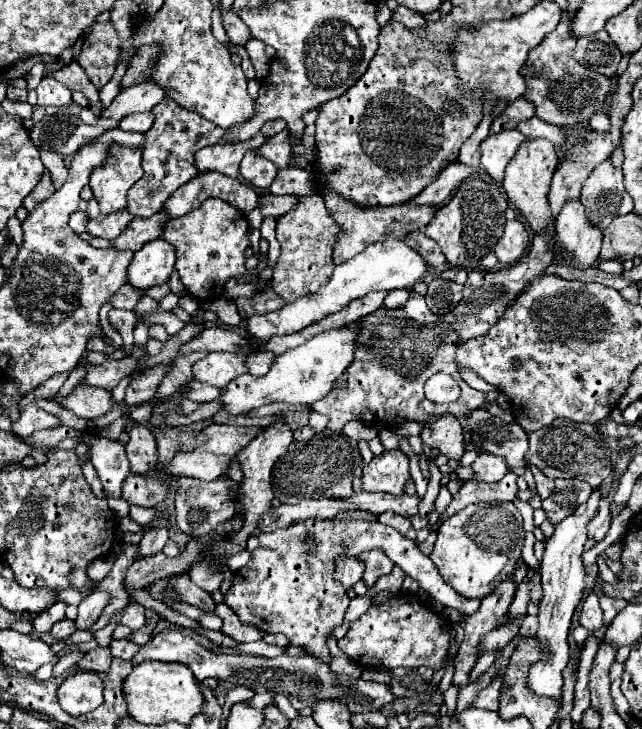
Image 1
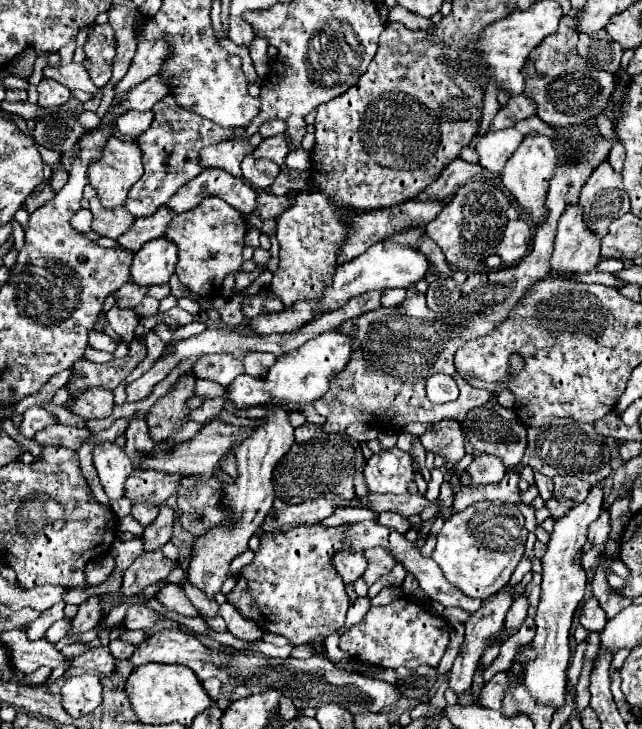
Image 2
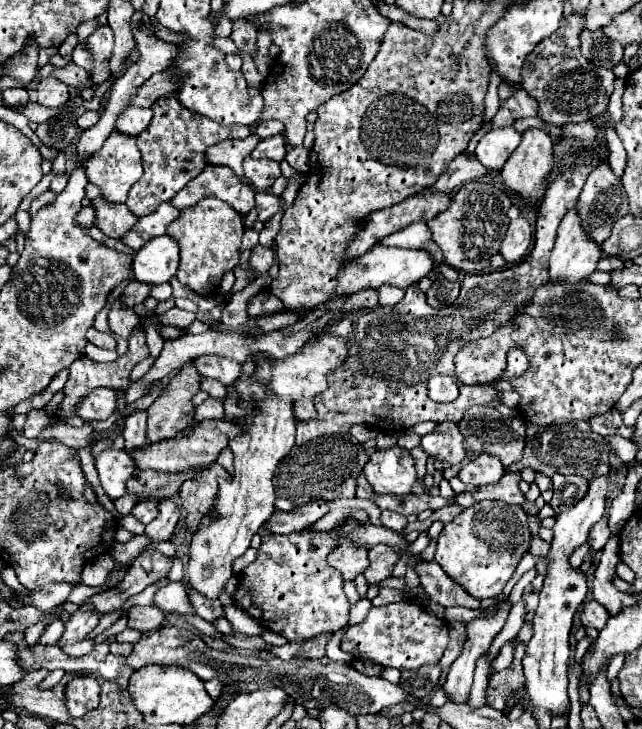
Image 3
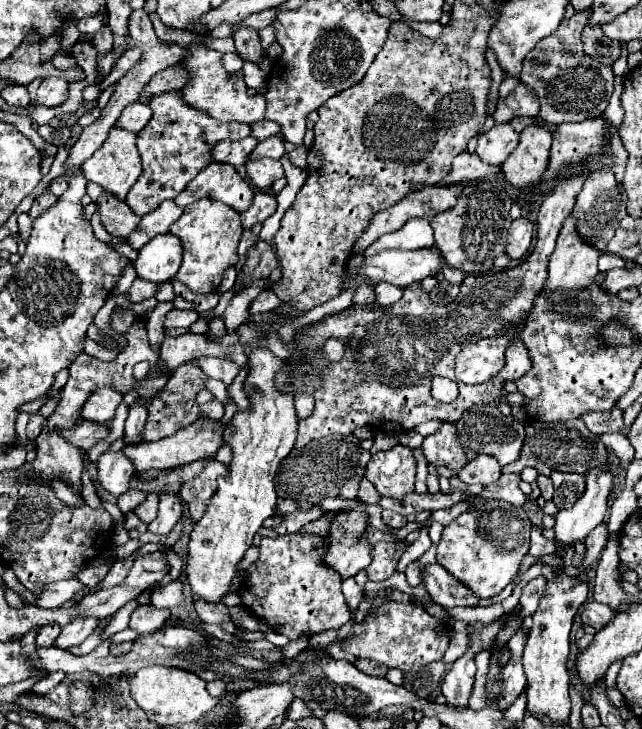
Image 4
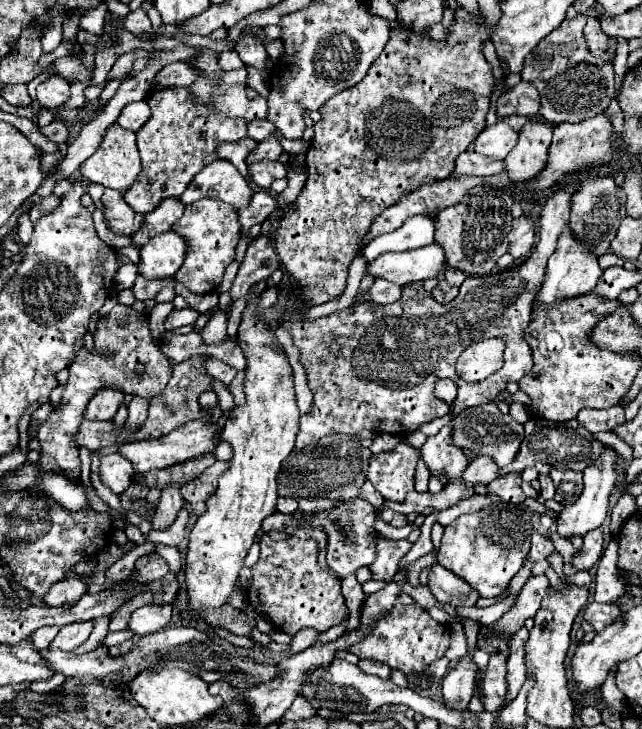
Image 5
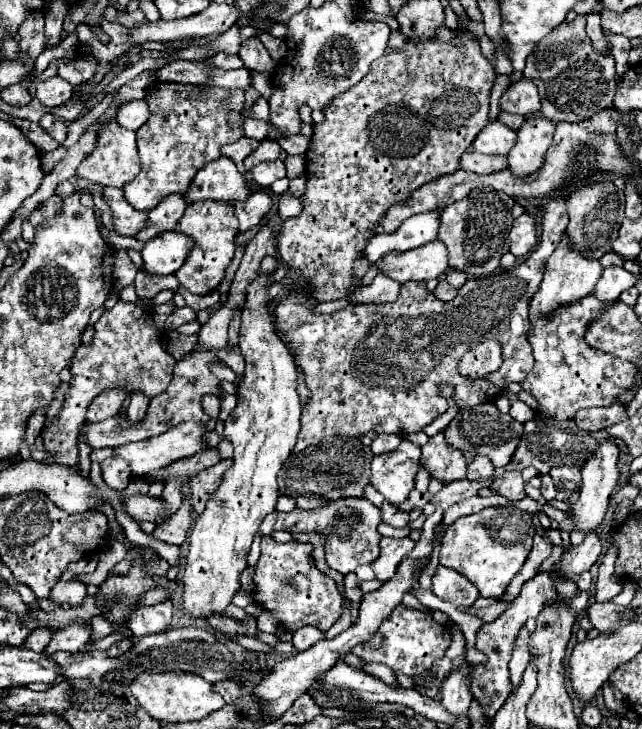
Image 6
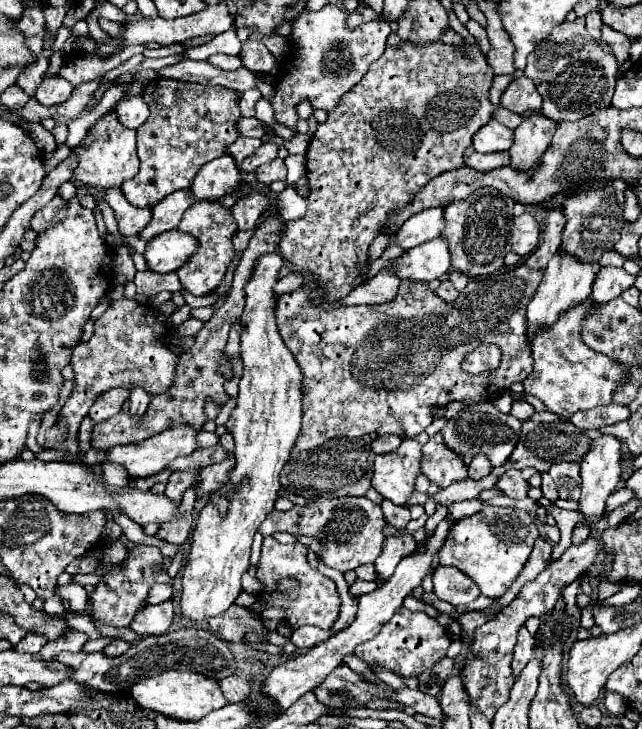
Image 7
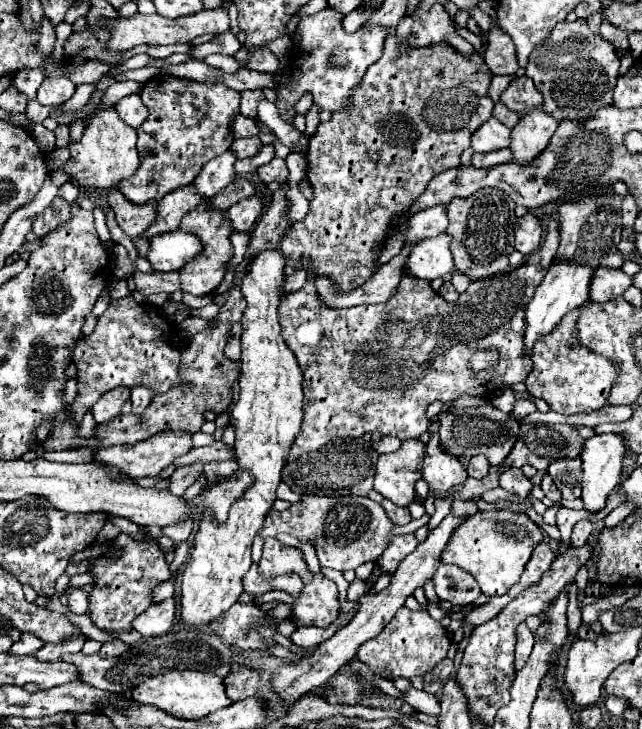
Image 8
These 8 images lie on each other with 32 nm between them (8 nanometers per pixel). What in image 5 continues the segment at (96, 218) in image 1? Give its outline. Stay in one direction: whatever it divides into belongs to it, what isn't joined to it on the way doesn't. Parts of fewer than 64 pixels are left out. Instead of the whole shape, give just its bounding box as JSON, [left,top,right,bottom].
[100,188,144,236]

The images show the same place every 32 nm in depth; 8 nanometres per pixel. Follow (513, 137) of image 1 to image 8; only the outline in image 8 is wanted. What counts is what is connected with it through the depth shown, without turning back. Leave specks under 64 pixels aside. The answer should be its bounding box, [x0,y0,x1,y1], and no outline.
[472,116,510,153]

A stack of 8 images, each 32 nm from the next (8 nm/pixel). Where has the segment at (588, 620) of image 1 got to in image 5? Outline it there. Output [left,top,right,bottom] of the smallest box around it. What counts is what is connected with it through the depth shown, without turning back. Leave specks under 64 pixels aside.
[584,602,622,632]

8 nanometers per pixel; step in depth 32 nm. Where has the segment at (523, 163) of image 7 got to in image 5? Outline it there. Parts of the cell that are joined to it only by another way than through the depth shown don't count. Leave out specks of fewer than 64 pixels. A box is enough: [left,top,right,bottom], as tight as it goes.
[506,120,552,184]

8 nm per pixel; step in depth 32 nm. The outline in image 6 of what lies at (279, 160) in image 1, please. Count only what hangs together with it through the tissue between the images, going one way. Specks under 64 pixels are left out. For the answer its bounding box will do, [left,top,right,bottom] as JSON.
[244,138,282,170]

